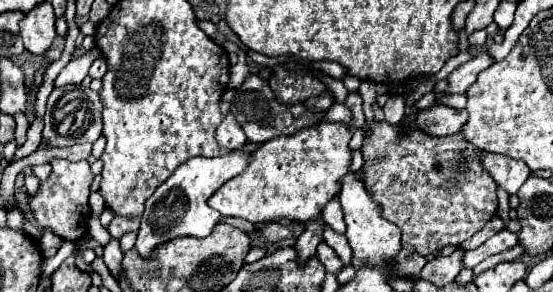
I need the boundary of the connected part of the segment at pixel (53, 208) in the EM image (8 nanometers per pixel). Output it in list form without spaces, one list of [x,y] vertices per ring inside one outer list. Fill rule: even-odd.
[[[51,161],[51,175],[47,181],[39,185],[39,191],[35,195],[29,195],[29,207],[31,215],[35,219],[35,225],[41,229],[53,231],[63,241],[79,241],[87,233],[87,221],[89,221],[89,187],[93,181],[93,173],[87,161]]]

